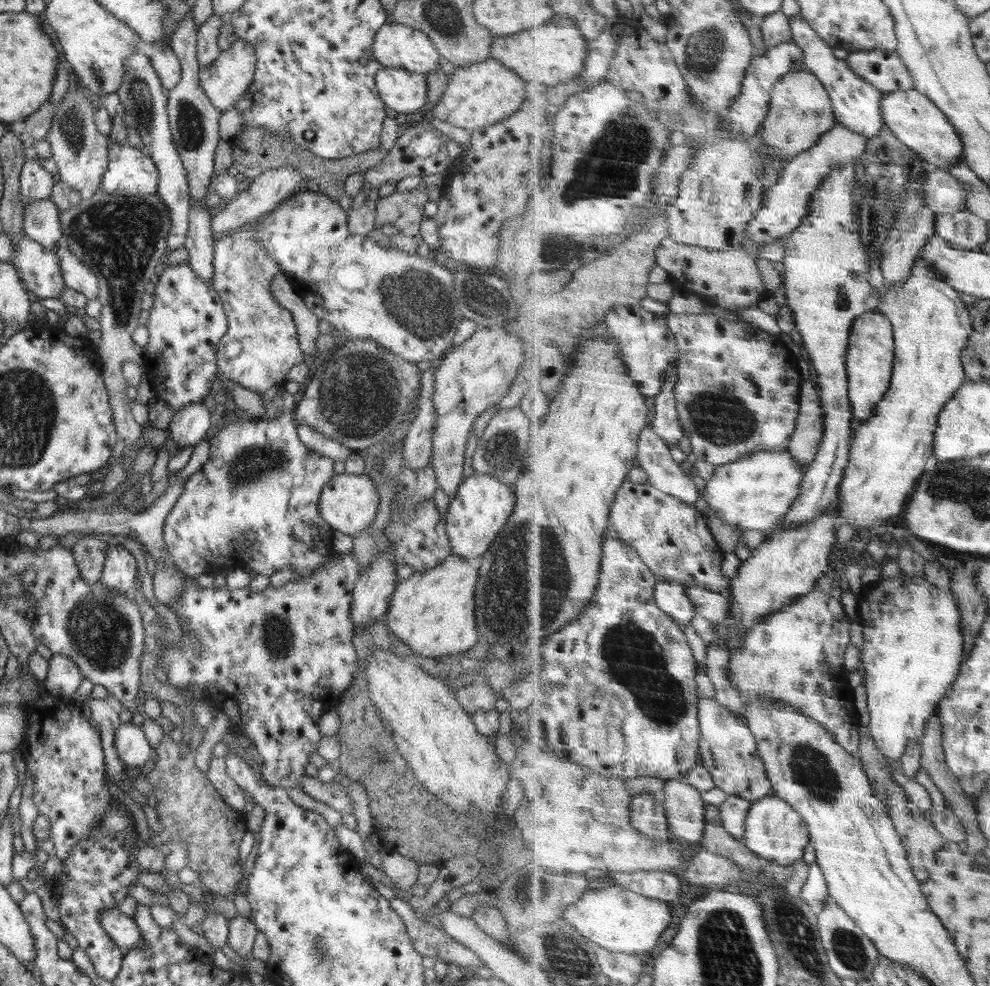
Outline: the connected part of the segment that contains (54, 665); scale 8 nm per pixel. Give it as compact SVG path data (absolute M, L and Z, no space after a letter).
M53 654L42 686L50 695L70 698L78 690L82 679L81 670L72 659L66 655Z

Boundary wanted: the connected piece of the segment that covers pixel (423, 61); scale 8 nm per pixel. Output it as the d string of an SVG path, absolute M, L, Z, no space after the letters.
M384 23L374 36L372 55L382 66L401 68L408 72L428 74L440 67L442 57L426 33L398 23Z

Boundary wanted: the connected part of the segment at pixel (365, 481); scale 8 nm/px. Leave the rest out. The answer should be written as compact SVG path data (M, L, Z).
M341 473L334 474L324 484L318 502L318 510L332 530L352 536L374 522L378 504L380 504L380 495L376 491L375 483L368 475Z

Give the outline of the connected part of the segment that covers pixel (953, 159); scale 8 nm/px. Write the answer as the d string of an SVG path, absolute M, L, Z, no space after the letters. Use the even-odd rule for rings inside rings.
M914 89L888 92L884 99L884 122L890 125L902 142L920 153L933 168L948 169L960 164L960 160L965 158L964 141L959 128L952 123L951 117L936 105L932 97Z

